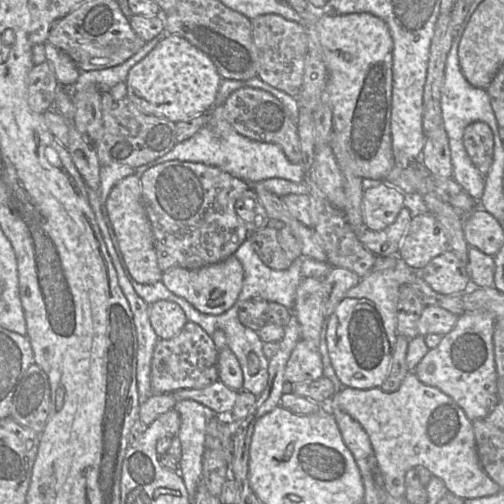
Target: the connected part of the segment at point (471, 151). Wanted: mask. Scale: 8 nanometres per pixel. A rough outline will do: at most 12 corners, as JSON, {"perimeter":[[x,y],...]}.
{"perimeter":[[480,121],[464,129],[463,144],[485,176],[493,161],[491,128]]}

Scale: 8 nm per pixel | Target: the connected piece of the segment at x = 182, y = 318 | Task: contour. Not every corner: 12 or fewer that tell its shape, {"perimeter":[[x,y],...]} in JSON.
{"perimeter":[[169,300],[151,304],[149,319],[159,339],[175,337],[188,322]]}

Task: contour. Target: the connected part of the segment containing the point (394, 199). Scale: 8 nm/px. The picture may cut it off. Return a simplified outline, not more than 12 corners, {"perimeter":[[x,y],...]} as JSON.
{"perimeter":[[383,181],[363,191],[364,227],[383,230],[405,194]]}

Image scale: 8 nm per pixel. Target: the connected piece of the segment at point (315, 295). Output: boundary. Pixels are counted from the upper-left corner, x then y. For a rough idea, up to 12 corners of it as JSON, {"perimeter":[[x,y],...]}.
{"perimeter":[[302,278],[293,313],[300,339],[319,350],[325,320],[321,280]]}

